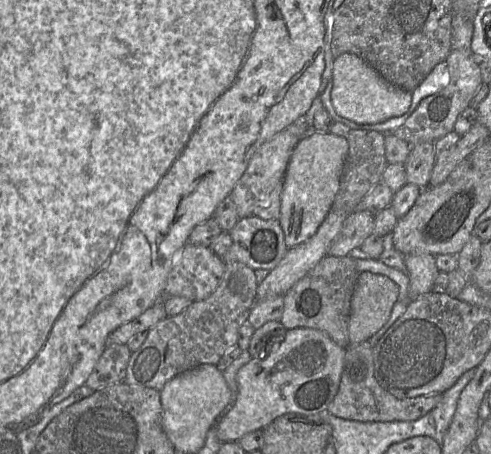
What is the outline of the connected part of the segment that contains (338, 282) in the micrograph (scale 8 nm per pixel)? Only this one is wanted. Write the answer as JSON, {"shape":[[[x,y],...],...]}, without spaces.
{"shape":[[[325,256],[303,276],[285,295],[280,322],[286,330],[311,328],[326,333],[338,346],[349,345],[348,324],[351,298],[359,271],[354,258],[348,256]]]}

